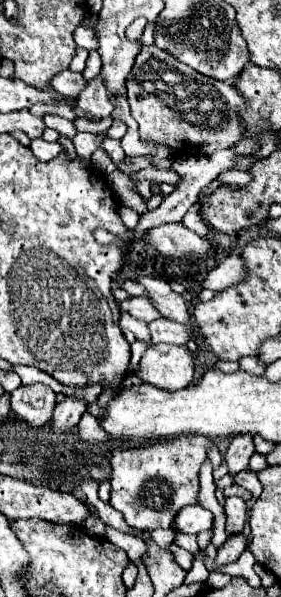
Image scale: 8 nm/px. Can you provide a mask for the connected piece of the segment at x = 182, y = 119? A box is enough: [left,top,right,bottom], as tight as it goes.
[126,45,244,157]

